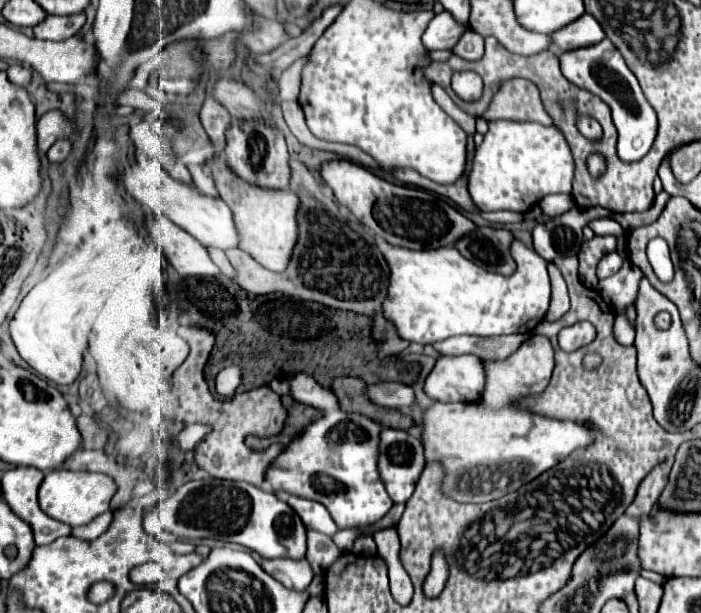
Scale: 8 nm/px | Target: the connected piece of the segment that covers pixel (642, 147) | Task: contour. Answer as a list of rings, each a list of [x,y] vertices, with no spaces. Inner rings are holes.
[[[603,39],[601,43],[595,43],[589,47],[565,51],[559,55],[559,61],[561,61],[561,73],[565,75],[565,79],[601,97],[611,107],[613,123],[619,131],[619,143],[617,143],[619,157],[623,161],[639,161],[643,155],[647,155],[657,133],[657,117],[653,107],[643,97],[635,75],[627,67],[625,59],[619,55],[617,47],[609,39]]]

